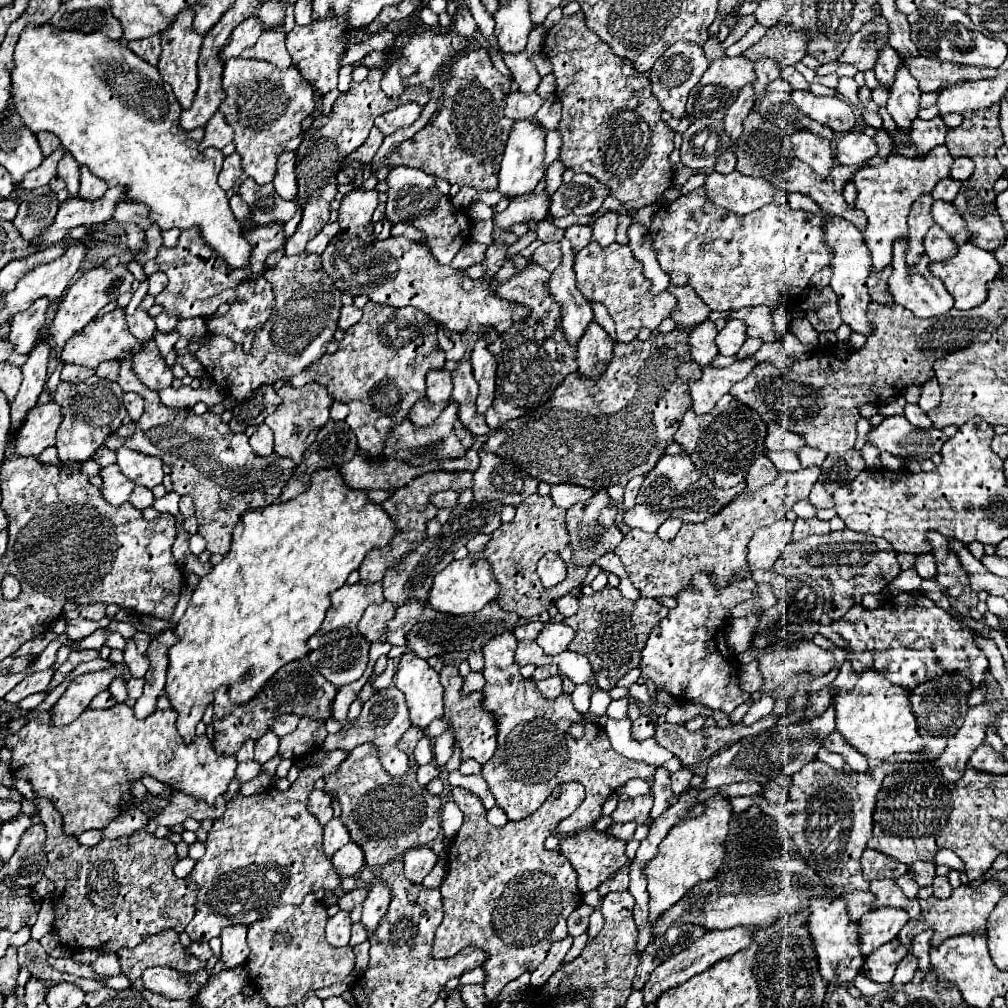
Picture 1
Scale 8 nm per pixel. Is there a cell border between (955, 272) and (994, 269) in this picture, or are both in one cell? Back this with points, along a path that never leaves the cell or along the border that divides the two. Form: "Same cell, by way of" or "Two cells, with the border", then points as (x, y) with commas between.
Same cell, by way of (974, 275)

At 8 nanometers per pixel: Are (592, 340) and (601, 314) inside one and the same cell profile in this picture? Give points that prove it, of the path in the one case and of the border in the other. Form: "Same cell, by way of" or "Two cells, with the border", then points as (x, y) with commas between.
Two cells, with the border (596, 321), (606, 330), (614, 343)

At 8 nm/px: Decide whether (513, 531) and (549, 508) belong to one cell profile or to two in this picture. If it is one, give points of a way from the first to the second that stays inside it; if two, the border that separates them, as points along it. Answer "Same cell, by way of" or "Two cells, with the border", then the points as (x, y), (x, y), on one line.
Same cell, by way of (530, 516)

